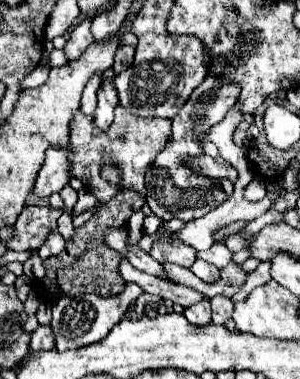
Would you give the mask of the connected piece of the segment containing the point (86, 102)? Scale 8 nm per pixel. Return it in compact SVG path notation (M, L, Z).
M93 77L85 91L83 91L83 97L81 97L81 111L87 115L87 117L93 117L95 115L95 107L97 107L97 89L99 89L99 77Z

